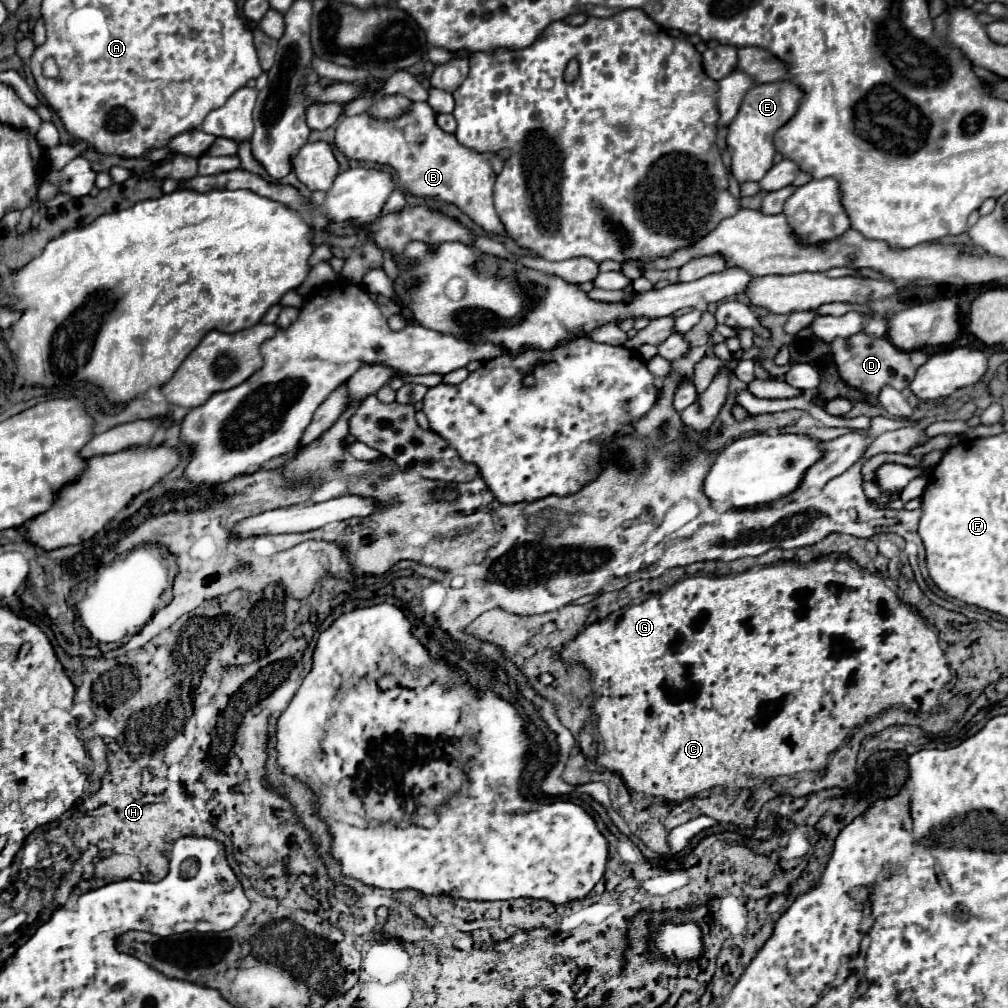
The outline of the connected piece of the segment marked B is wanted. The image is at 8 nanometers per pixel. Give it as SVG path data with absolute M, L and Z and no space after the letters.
M414 102L398 120L376 120L366 114L348 116L338 124L334 144L350 160L376 162L394 168L402 192L456 204L488 234L506 236L504 224L492 202L496 174L490 162L482 154L458 144L456 136L442 132L434 120L434 110L426 102Z

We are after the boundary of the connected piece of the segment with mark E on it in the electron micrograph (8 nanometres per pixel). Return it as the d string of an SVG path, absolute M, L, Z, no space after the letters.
M788 80L756 84L746 92L736 118L728 126L728 138L726 138L728 150L732 154L732 176L739 184L748 181L759 182L760 178L770 170L776 152L772 136L780 126L784 126L794 116L800 100L802 100L800 88Z

